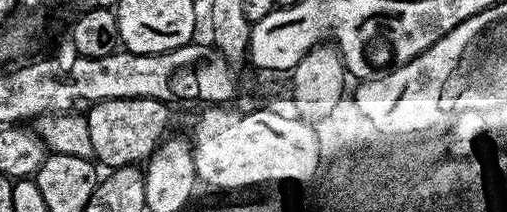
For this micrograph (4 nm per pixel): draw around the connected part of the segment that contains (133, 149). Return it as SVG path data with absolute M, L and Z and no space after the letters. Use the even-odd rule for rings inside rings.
M118 98L94 103L86 111L85 117L95 158L100 163L103 161L107 168L146 163L168 133L167 110L168 103L152 98Z

